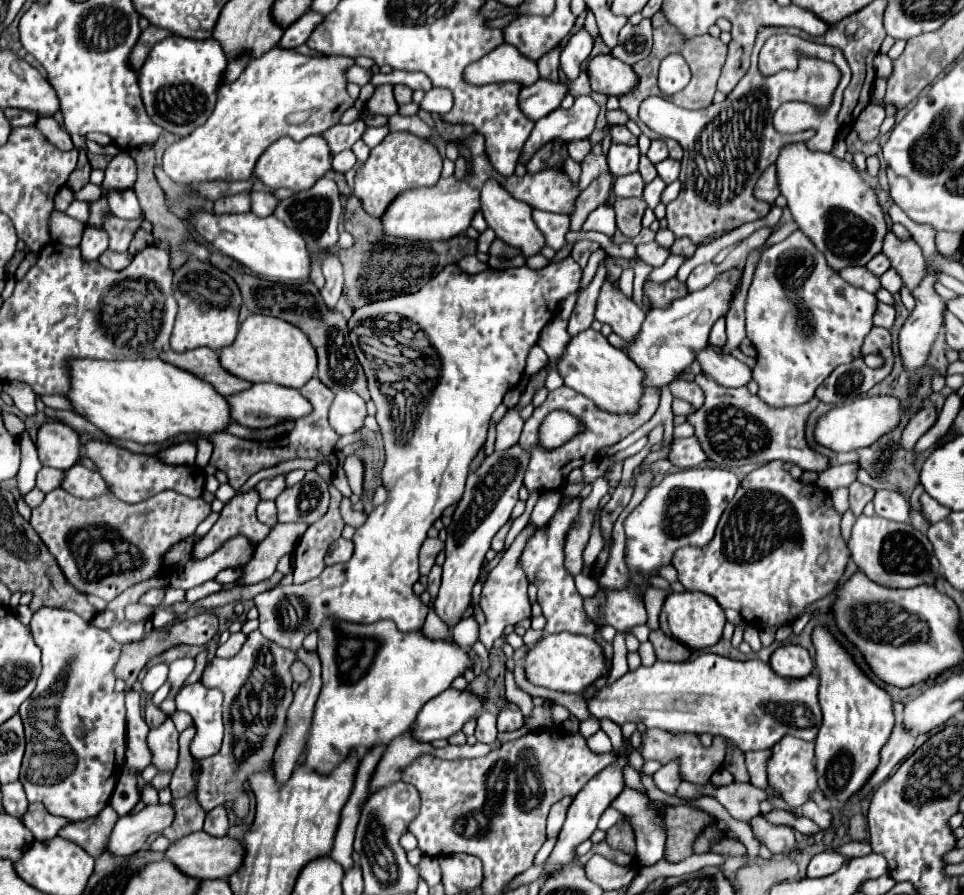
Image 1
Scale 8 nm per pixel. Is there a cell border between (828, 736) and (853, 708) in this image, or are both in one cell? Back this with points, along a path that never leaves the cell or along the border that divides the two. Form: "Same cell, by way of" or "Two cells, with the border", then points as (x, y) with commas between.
Same cell, by way of (832, 741), (850, 730)

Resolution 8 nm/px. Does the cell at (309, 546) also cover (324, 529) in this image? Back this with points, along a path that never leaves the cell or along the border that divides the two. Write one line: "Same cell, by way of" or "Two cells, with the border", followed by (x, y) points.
Same cell, by way of (319, 541)

